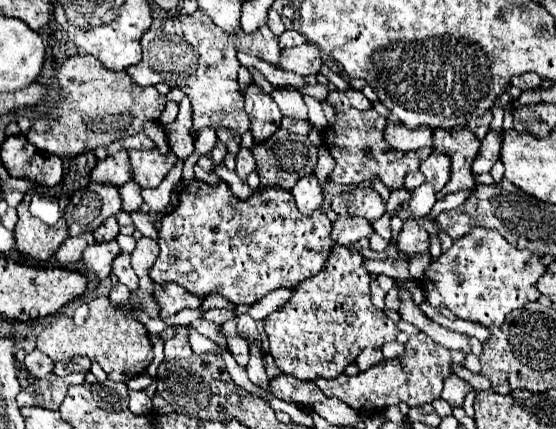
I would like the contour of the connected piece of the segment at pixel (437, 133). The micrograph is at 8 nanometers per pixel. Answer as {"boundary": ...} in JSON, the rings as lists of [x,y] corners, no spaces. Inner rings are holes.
{"boundary":[[[452,128],[452,130],[434,130],[434,146],[440,152],[446,152],[452,160],[452,176],[450,182],[437,193],[441,200],[458,190],[470,190],[476,182],[472,176],[472,162],[478,156],[480,140],[468,128]]]}

